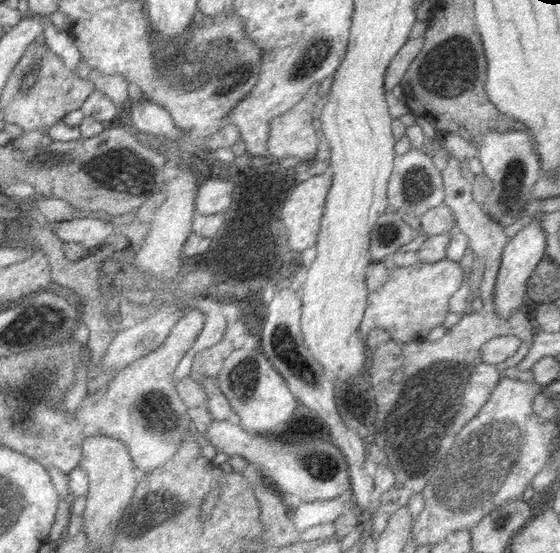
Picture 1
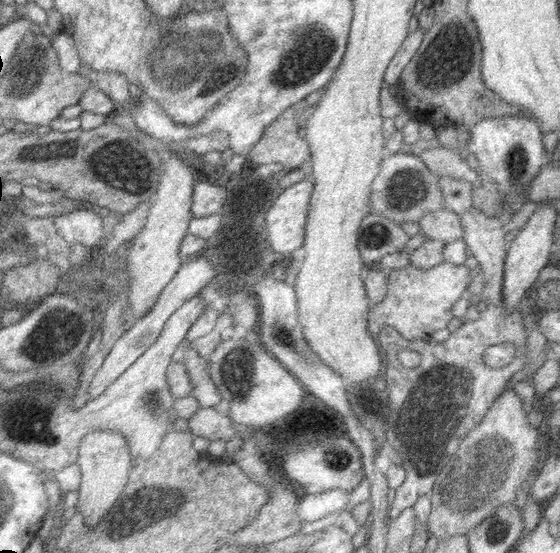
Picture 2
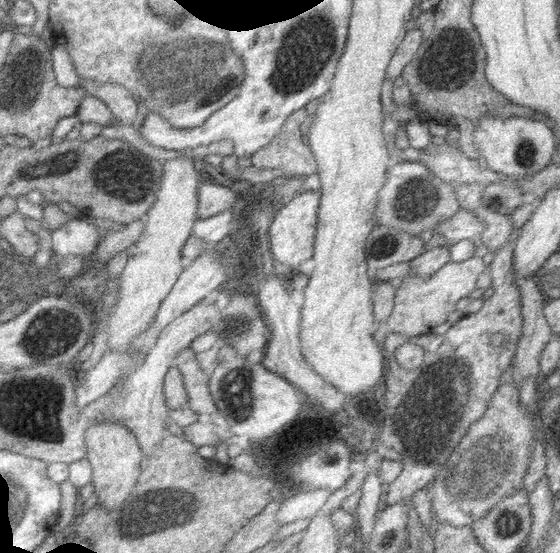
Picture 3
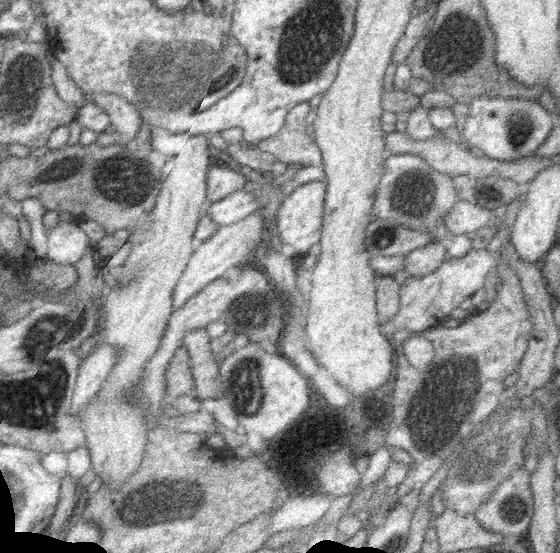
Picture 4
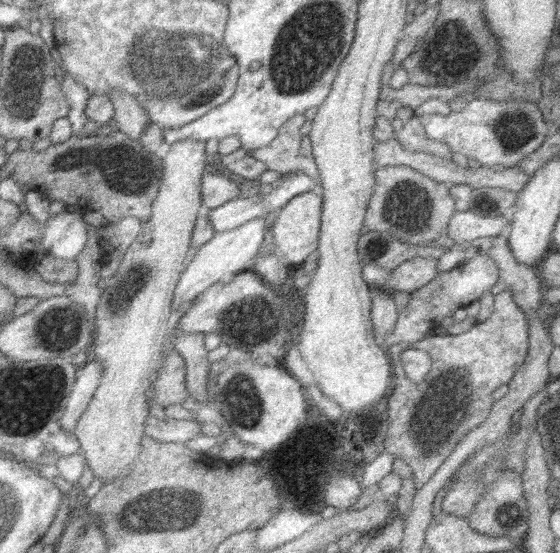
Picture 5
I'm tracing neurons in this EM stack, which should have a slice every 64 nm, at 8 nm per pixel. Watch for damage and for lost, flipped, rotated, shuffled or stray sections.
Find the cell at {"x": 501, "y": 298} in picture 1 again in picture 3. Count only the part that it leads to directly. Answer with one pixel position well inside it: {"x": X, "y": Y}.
{"x": 540, "y": 238}

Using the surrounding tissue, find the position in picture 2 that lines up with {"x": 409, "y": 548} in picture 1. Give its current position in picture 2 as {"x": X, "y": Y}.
{"x": 417, "y": 546}

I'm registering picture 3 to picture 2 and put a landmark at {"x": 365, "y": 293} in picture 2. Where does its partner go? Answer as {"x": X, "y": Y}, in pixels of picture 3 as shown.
{"x": 373, "y": 302}

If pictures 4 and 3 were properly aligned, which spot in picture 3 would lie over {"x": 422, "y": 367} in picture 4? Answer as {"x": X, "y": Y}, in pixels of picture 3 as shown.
{"x": 414, "y": 373}

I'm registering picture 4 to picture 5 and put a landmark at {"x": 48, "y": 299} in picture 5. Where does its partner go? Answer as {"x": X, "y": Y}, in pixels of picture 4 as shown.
{"x": 44, "y": 308}

